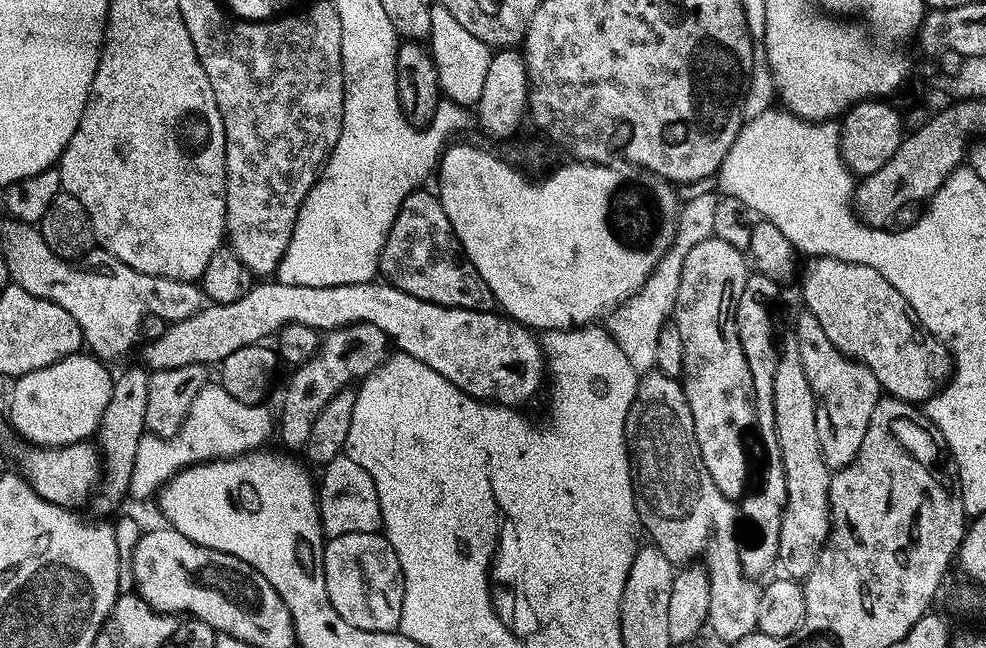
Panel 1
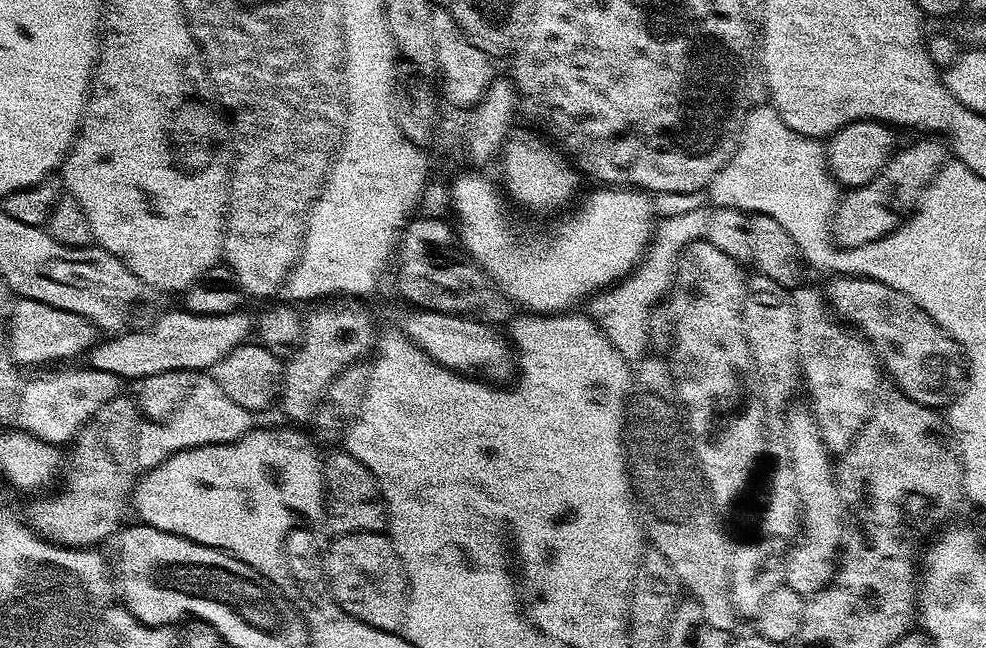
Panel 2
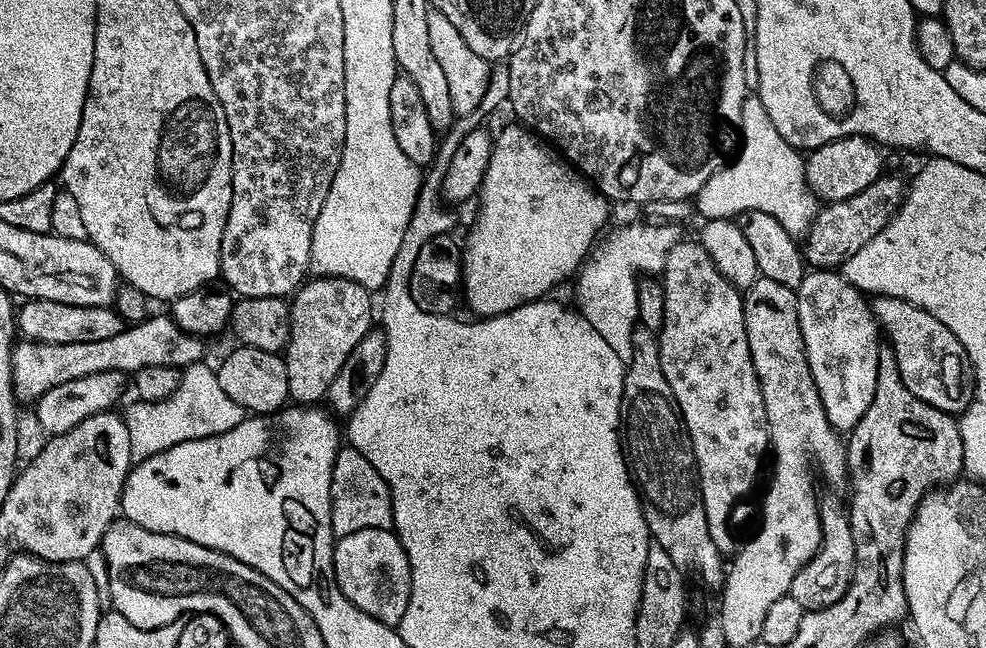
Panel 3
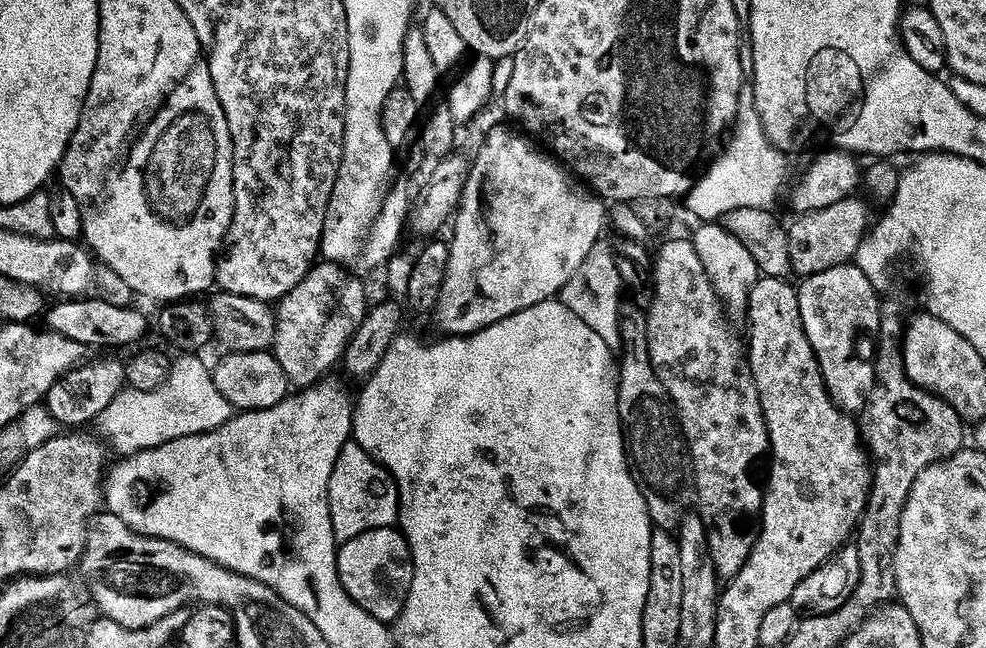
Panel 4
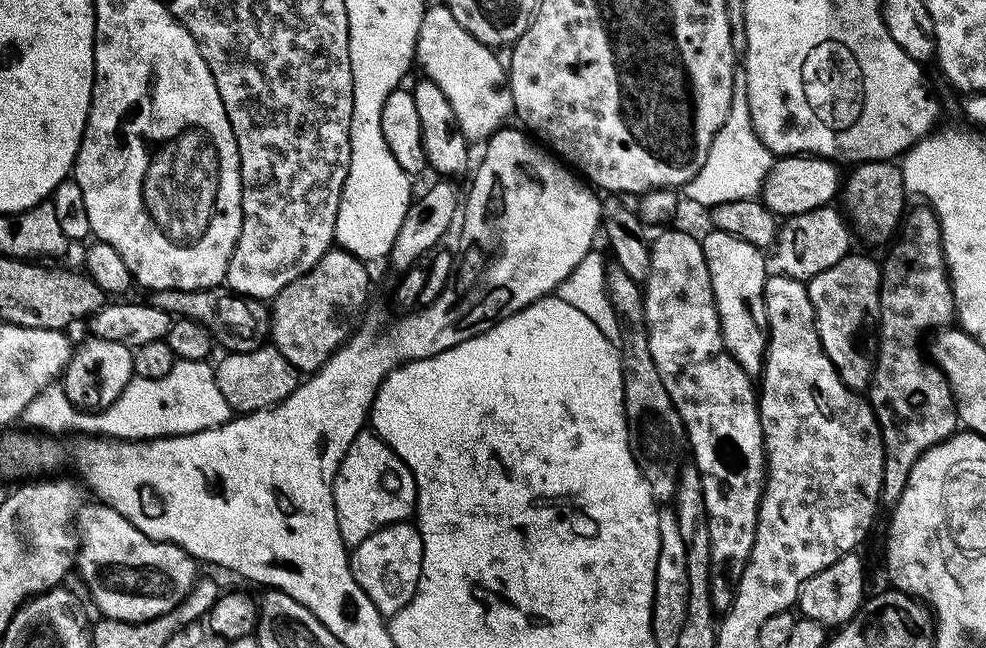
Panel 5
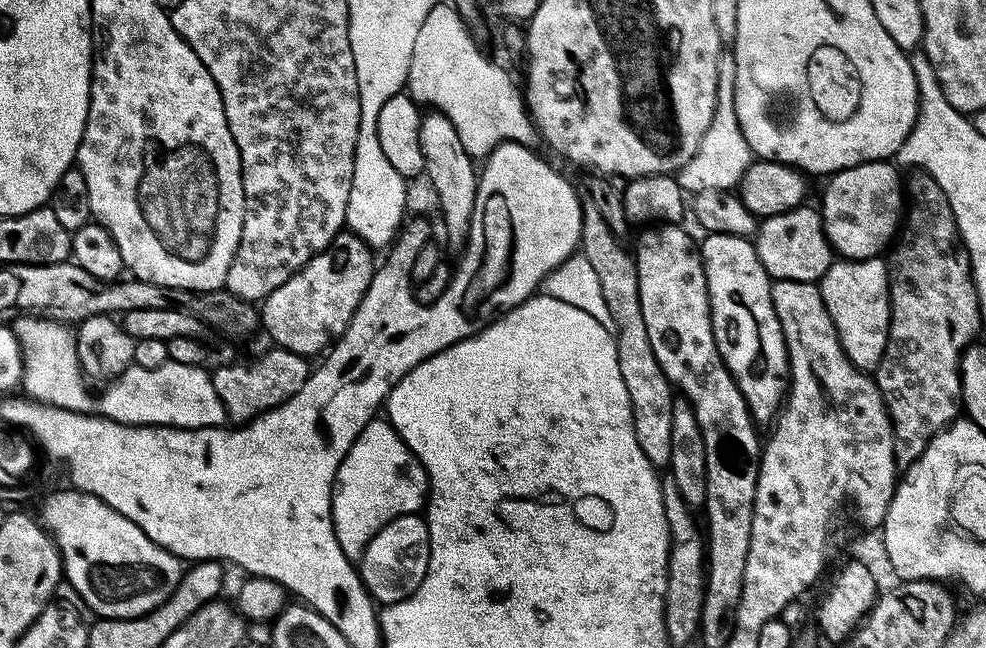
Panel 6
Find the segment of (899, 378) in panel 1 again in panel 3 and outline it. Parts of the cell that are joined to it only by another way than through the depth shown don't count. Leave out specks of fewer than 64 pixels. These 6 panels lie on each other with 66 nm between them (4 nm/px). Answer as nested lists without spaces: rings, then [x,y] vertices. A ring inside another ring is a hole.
[[[876,296],[871,301],[872,312],[883,331],[892,339],[896,368],[900,382],[914,398],[932,404],[938,410],[963,413],[970,399],[970,376],[966,371],[966,357],[962,342],[934,314],[914,306],[897,296]]]

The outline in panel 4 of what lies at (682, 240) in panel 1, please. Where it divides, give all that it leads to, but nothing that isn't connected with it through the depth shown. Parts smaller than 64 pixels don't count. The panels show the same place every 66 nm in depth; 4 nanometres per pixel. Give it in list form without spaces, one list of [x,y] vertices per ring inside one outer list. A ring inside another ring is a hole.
[[[604,242],[596,243],[590,250],[590,254],[586,254],[582,266],[574,270],[570,282],[566,282],[566,286],[562,286],[558,293],[559,300],[567,308],[574,310],[574,314],[578,314],[578,318],[582,318],[582,322],[586,322],[586,326],[590,326],[590,330],[594,330],[594,334],[598,334],[598,338],[606,342],[606,346],[613,354],[619,353],[622,349],[622,334],[620,333],[622,283],[617,261],[611,247],[608,249]]]

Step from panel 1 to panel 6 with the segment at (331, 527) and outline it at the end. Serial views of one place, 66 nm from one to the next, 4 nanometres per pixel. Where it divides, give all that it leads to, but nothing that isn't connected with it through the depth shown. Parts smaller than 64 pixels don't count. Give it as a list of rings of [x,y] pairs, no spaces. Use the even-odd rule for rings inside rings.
[[[373,418],[358,434],[354,446],[346,450],[346,458],[342,458],[342,466],[338,466],[336,482],[332,485],[332,521],[334,534],[338,538],[338,546],[342,546],[342,554],[350,561],[359,561],[363,556],[370,538],[382,530],[394,518],[410,516],[419,513],[425,507],[428,499],[428,475],[418,462],[418,458],[402,442],[402,438],[392,425],[384,418]]]

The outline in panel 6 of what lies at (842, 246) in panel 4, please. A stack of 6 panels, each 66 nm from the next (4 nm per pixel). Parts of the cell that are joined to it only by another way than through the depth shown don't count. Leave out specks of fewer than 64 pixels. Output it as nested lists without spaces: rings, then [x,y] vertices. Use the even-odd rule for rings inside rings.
[[[803,204],[782,215],[765,217],[754,236],[756,253],[773,281],[810,281],[817,283],[834,262],[834,251],[828,242],[821,211]]]

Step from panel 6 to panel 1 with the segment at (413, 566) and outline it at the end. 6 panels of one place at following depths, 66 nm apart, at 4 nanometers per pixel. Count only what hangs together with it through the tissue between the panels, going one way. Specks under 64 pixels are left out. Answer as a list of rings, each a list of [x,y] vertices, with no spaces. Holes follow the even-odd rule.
[[[380,532],[331,537],[324,546],[324,581],[334,610],[338,610],[350,626],[371,632],[394,632],[399,629],[404,575],[398,554]]]

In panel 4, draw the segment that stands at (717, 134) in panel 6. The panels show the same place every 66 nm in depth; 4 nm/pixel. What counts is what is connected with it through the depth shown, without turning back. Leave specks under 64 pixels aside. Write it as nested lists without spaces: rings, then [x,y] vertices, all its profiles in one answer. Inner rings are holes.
[[[745,86],[738,94],[736,122],[726,147],[696,179],[696,184],[683,197],[682,203],[693,211],[701,222],[719,221],[728,211],[737,210],[738,207],[771,209],[780,187],[781,192],[785,187],[784,156],[781,149],[768,141],[768,135],[764,133],[764,127],[758,118],[751,87]]]

